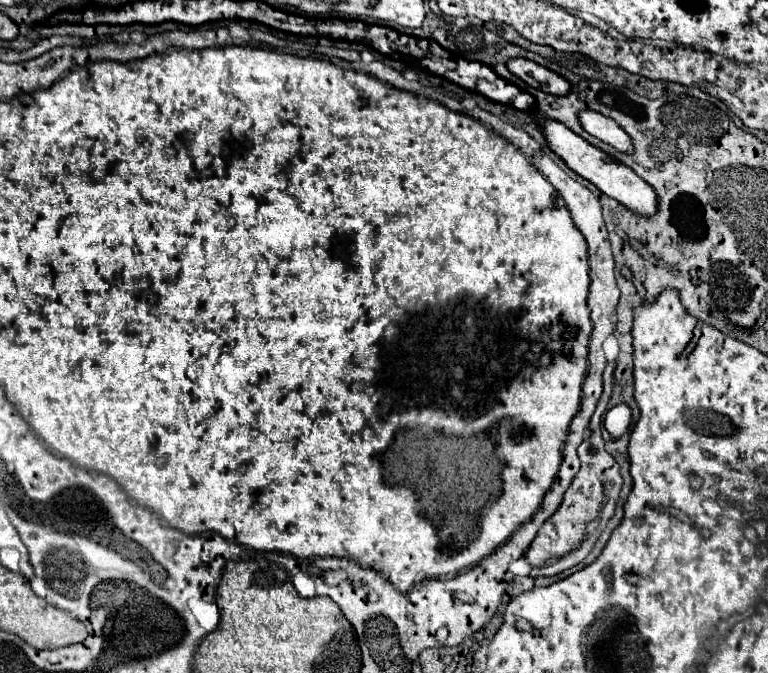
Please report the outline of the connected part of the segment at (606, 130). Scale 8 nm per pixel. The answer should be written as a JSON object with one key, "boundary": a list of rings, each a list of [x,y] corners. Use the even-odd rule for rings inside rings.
{"boundary":[[[582,110],[582,112],[578,112],[578,122],[594,138],[598,138],[598,140],[614,146],[620,152],[628,152],[628,154],[632,152],[632,140],[630,140],[630,136],[614,120],[602,116],[600,112]]]}

